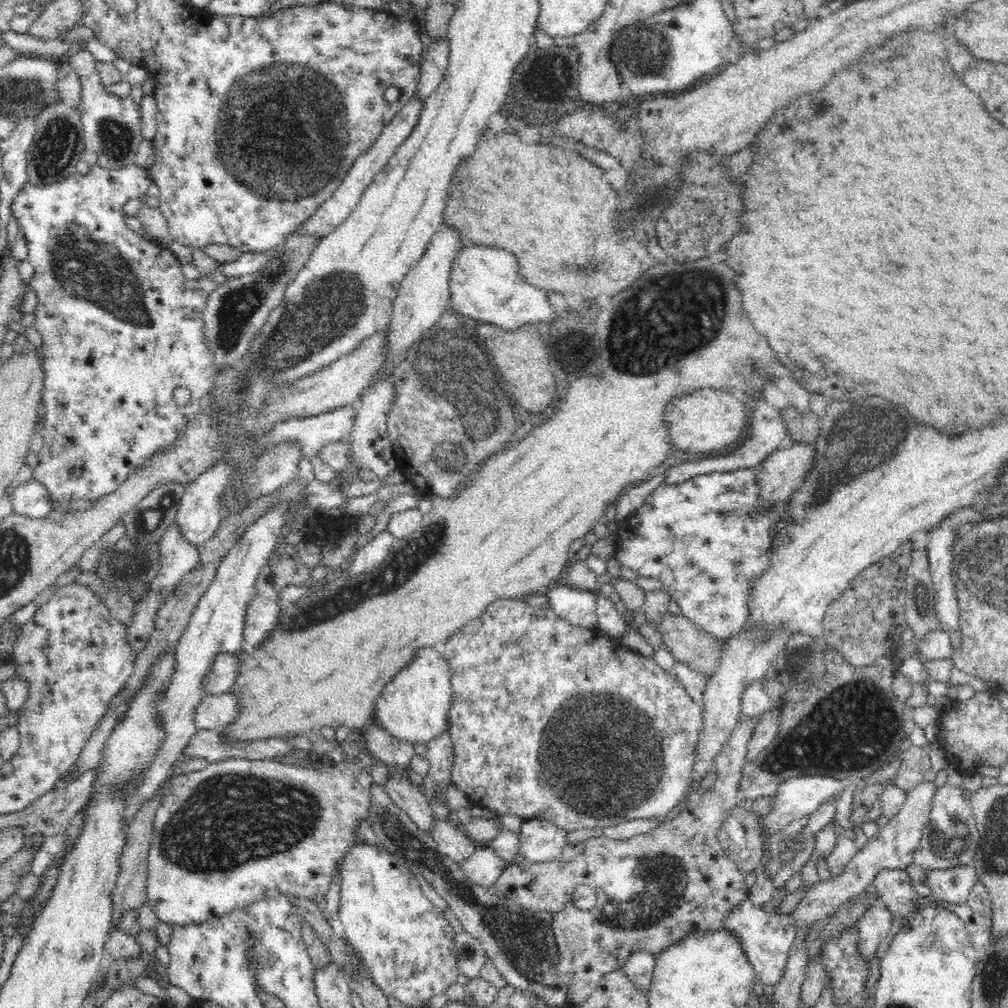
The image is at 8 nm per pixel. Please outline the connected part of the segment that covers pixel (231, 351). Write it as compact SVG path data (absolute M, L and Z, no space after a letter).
M294 232L286 242L274 249L274 260L264 264L260 272L229 278L209 294L202 321L204 337L208 347L212 349L216 363L215 372L218 372L218 368L226 368L232 362L242 360L242 356L248 354L250 343L268 320L268 313L284 300L286 285L292 282L322 237L324 236L306 236Z

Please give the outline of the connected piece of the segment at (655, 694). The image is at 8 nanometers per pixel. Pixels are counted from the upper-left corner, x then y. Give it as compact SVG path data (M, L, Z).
M519 598L514 599L500 599L496 600L486 607L486 610L469 624L466 624L459 632L456 632L448 642L445 642L444 654L442 654L450 667L451 685L452 685L452 704L450 712L448 714L449 722L449 735L452 739L453 744L453 764L450 784L456 788L463 790L467 795L470 802L474 805L489 808L496 815L504 814L516 814L522 820L526 821L531 818L540 817L540 819L546 819L552 821L558 827L566 830L566 832L572 832L583 828L595 828L604 829L608 826L614 826L614 824L622 824L622 822L628 822L628 820L634 820L634 818L653 818L653 817L666 817L666 814L671 810L674 810L674 806L680 802L682 797L685 795L688 786L692 781L692 774L695 768L696 758L696 744L698 744L698 738L700 730L704 728L704 719L702 719L702 704L696 704L696 701L688 695L684 686L680 682L680 679L675 675L672 670L664 671L660 666L656 665L656 662L651 657L644 657L638 652L631 650L622 644L621 639L610 637L603 631L600 631L600 626L592 628L582 628L567 623L558 616L550 608L539 608L534 606L528 606L527 603L520 600Z

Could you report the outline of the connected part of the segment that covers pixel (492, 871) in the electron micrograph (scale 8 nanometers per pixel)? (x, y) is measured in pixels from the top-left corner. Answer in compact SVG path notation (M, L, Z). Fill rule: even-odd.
M491 846L479 848L462 864L462 873L480 886L488 888L500 878L508 863Z

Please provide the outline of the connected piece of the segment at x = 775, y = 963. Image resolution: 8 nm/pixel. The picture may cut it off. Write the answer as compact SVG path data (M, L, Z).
M747 898L738 906L734 906L734 910L728 914L728 918L724 922L724 929L732 931L740 939L742 949L752 964L757 978L760 979L760 983L763 986L778 985L783 978L790 950L792 950L796 934L798 934L798 925L796 925L794 915L765 912L762 905L756 906Z

